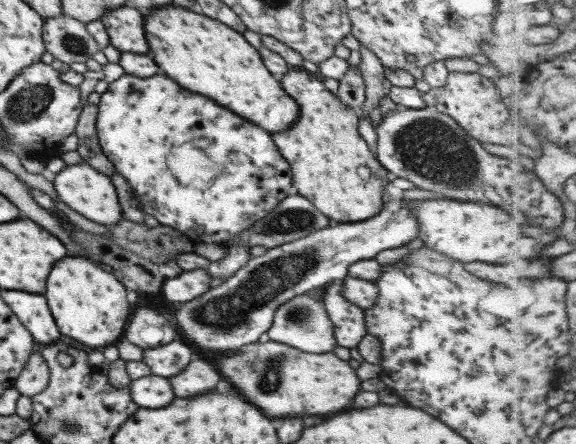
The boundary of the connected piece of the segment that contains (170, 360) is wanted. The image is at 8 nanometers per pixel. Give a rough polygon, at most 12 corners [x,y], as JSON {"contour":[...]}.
{"contour":[[186,343],[142,349],[155,376],[175,376],[194,357]]}

